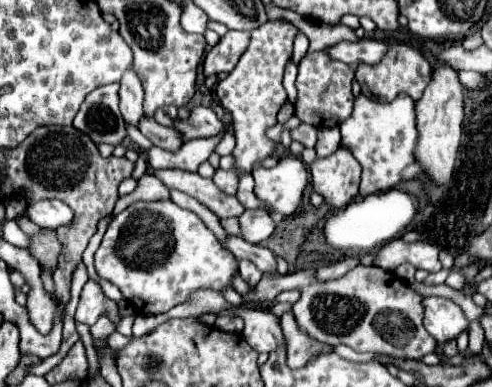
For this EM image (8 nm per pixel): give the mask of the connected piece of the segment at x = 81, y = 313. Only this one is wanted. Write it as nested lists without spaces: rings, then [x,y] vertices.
[[[88,280],[86,286],[82,288],[82,294],[80,294],[80,304],[76,308],[76,314],[74,314],[74,320],[86,324],[91,327],[92,324],[96,324],[96,320],[100,318],[100,314],[108,314],[114,322],[118,322],[118,308],[116,308],[116,302],[108,300],[100,286],[94,282],[94,280]]]

